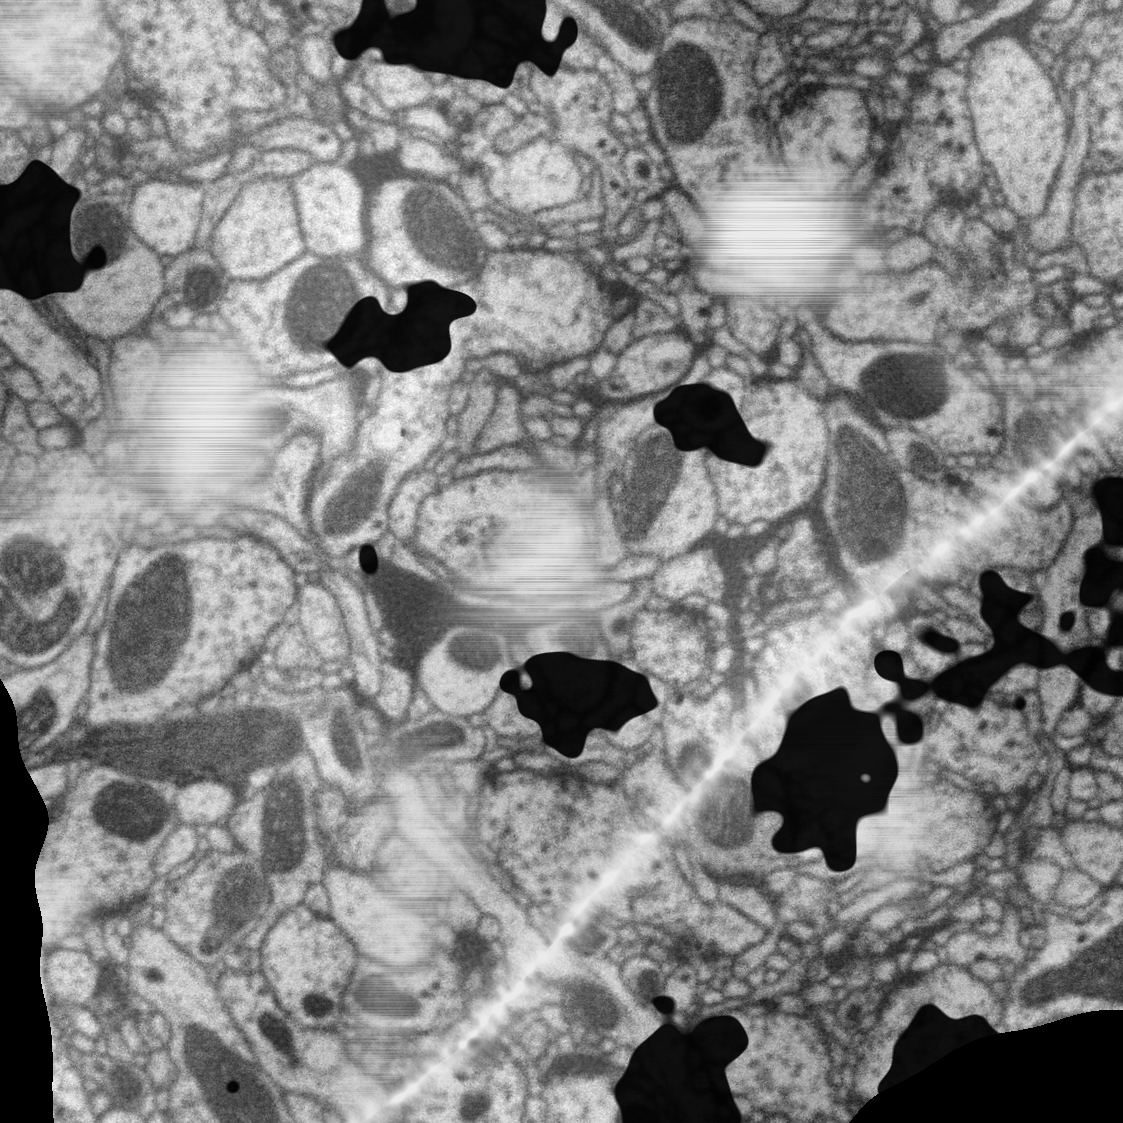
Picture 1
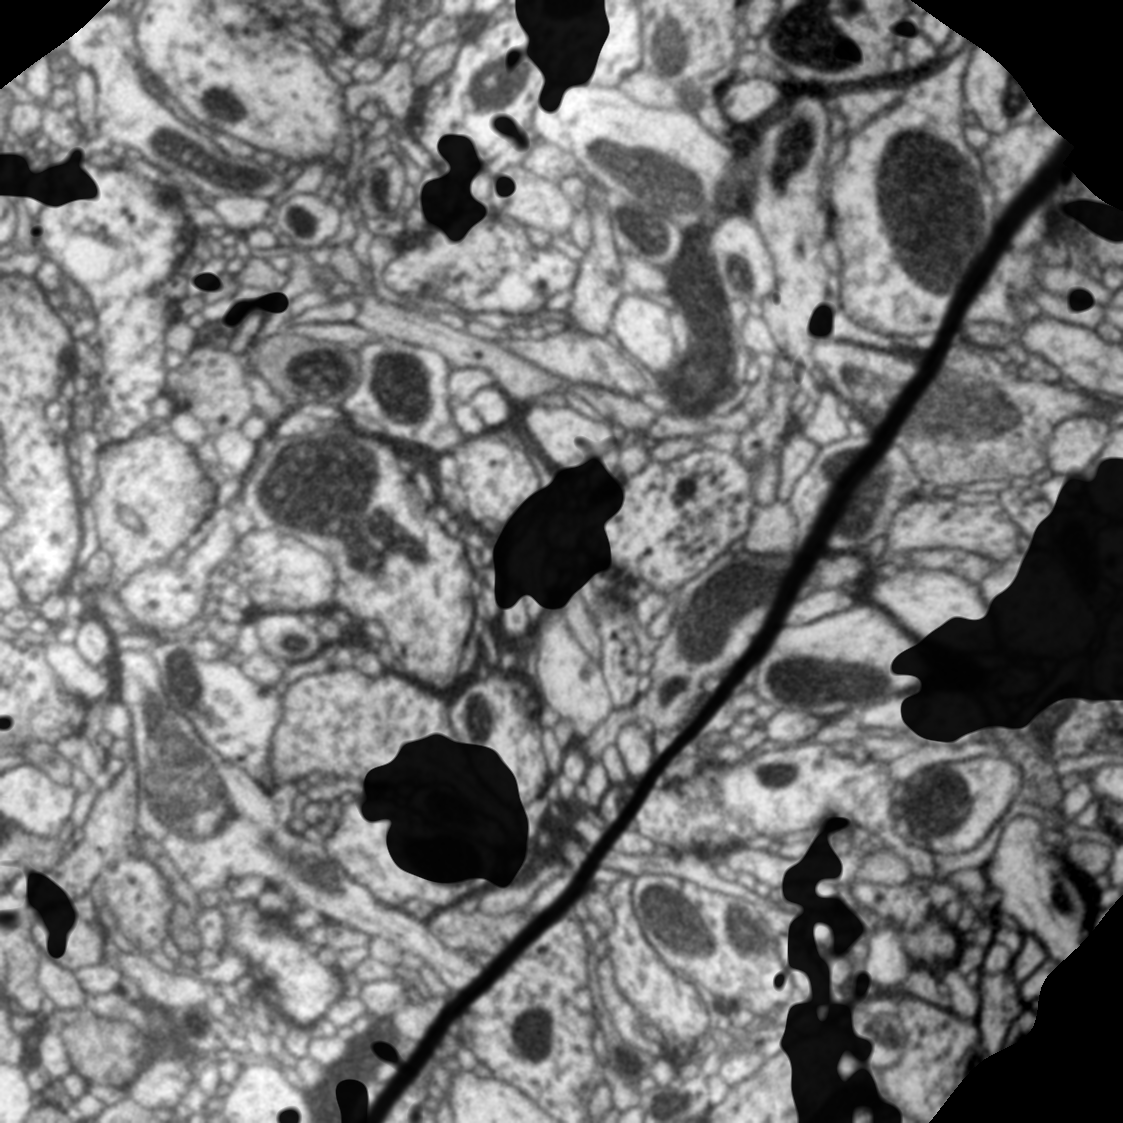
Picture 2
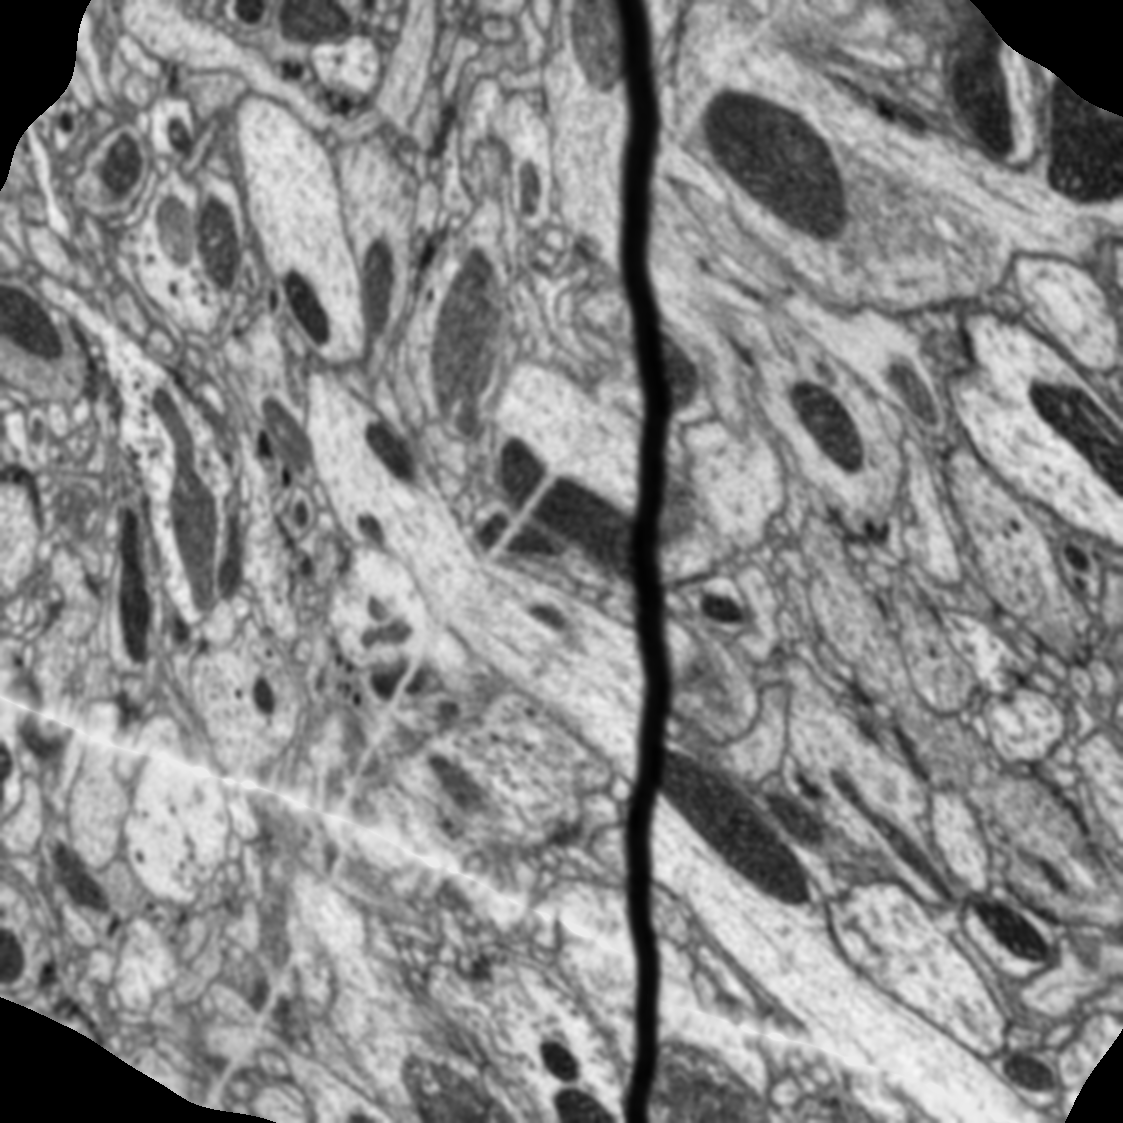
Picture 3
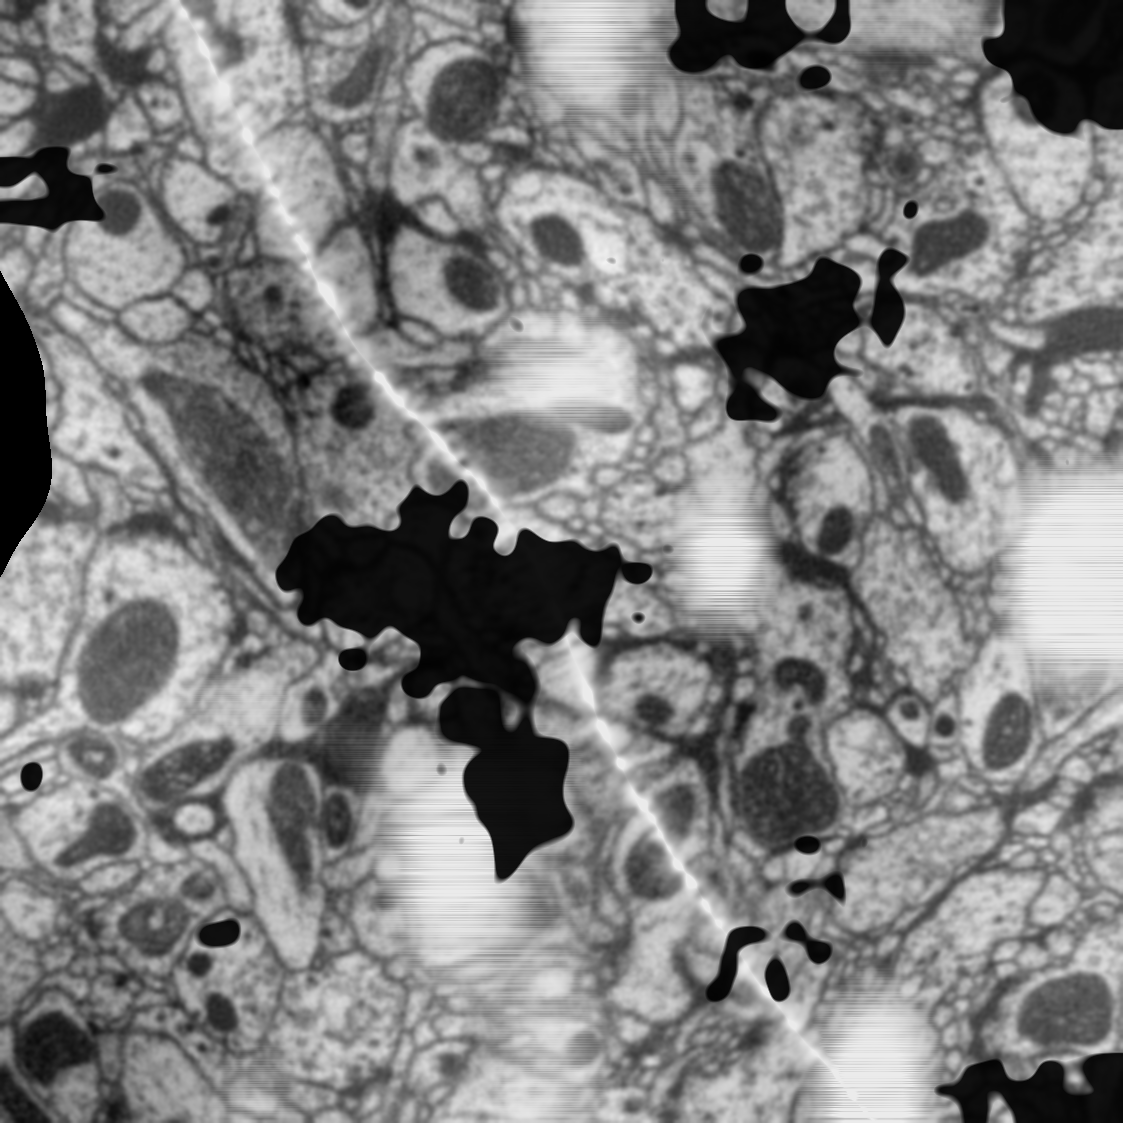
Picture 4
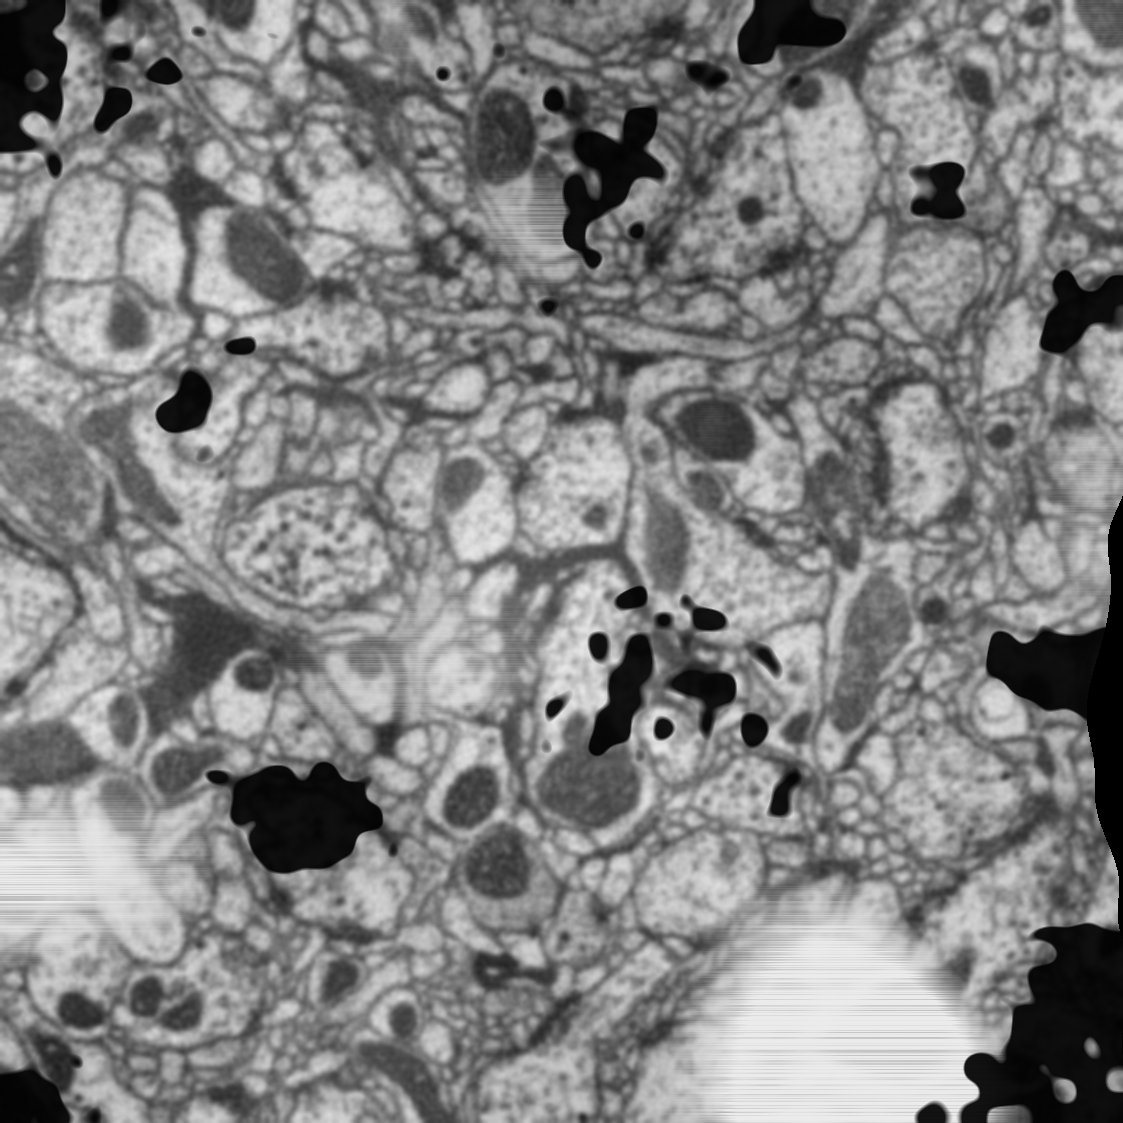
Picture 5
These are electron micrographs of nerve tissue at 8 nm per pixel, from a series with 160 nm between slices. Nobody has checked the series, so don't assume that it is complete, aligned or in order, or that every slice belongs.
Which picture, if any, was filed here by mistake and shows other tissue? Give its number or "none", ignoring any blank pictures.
3

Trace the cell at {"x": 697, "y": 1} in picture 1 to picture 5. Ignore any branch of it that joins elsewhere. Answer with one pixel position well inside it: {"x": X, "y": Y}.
{"x": 538, "y": 45}

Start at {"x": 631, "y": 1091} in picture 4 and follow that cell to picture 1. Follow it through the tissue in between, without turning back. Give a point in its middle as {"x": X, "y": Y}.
{"x": 681, "y": 989}

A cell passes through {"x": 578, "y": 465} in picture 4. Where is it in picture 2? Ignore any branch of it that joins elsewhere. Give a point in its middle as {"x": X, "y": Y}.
{"x": 736, "y": 598}

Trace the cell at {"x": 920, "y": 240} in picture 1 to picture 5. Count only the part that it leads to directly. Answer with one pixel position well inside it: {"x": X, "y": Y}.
{"x": 707, "y": 311}

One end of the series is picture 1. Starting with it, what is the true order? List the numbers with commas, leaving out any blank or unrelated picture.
1, 5, 2, 4

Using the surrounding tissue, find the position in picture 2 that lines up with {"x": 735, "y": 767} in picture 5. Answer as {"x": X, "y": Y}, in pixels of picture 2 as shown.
{"x": 209, "y": 594}

